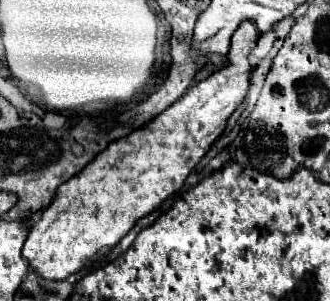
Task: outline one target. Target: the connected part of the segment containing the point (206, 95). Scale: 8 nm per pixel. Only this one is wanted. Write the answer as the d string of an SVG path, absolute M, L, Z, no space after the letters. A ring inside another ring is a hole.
M244 21L240 25L240 31L232 35L232 47L228 53L228 65L224 69L218 69L212 73L212 77L202 79L190 91L186 91L176 103L172 103L164 113L154 117L144 127L132 131L128 137L114 141L92 161L88 167L84 167L72 181L66 181L66 185L60 185L56 191L56 199L48 209L42 211L40 221L32 225L28 239L22 247L22 255L28 259L30 267L40 273L44 279L66 279L68 275L80 271L82 267L88 267L98 261L98 253L108 255L114 245L130 231L130 227L150 211L154 211L164 199L168 199L172 193L176 193L188 173L196 167L196 163L210 151L212 143L222 135L228 117L232 111L242 103L242 99L248 93L248 55L256 47L258 33L256 27L250 21Z

